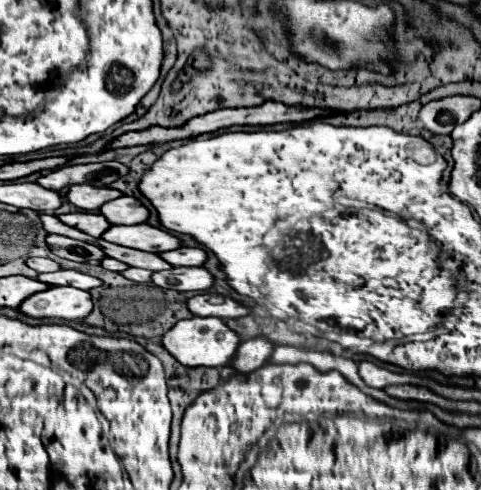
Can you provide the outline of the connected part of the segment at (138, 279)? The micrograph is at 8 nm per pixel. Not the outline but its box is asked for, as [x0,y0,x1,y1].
[121,267,153,283]

